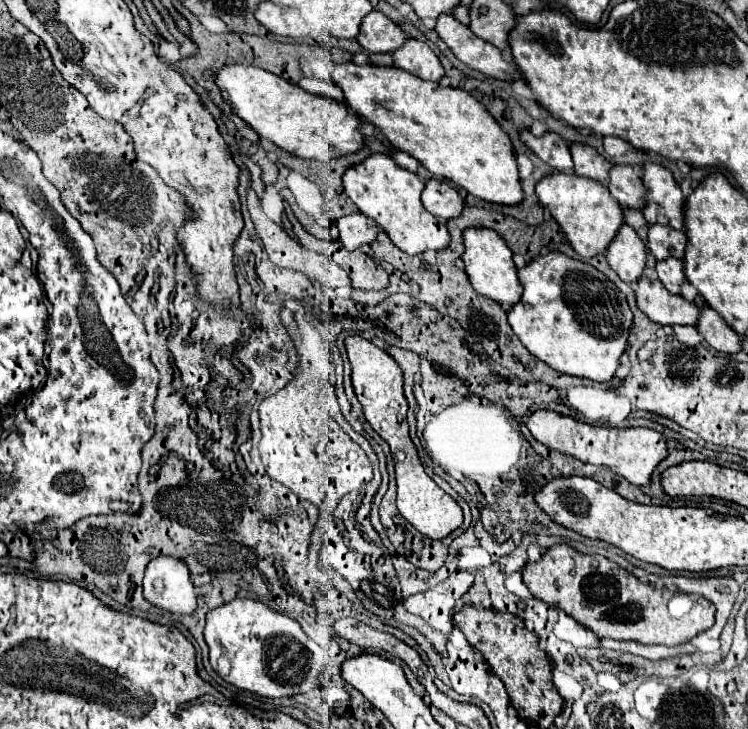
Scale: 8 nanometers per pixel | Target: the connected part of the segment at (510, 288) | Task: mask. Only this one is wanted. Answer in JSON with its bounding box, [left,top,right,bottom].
[461,228,523,306]

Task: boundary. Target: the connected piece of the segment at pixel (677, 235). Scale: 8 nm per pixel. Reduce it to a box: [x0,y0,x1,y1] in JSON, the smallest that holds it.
[647,224,687,260]

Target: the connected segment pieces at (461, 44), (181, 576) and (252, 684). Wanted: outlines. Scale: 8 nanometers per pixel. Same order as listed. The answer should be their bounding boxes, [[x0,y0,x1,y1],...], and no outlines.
[[435,14,519,80],[143,556,197,614],[205,600,327,698]]

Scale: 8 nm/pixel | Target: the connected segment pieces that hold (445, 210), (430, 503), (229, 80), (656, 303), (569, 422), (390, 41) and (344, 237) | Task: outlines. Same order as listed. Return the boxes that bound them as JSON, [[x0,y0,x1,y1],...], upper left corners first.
[[421,178,465,220],[345,336,463,540],[215,64,363,160],[635,274,697,326],[525,410,667,486],[357,10,407,52],[337,214,377,250]]

